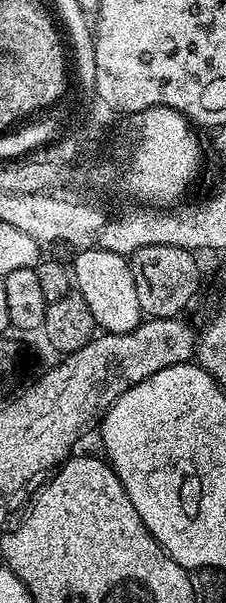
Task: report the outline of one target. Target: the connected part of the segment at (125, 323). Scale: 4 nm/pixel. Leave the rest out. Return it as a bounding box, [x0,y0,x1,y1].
[72,250,144,334]

